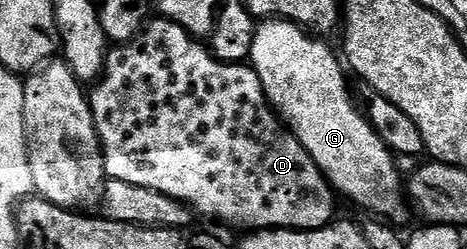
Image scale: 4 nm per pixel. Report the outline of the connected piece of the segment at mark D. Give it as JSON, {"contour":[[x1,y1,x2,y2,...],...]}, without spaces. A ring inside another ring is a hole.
{"contour":[[153,18,134,40,108,49,105,57,105,71,92,85,93,92,91,88,88,93,93,121,97,127,97,137,101,140,101,151,105,154,106,177,119,182,131,182,131,186,147,186,147,190,159,190,159,194,167,194,181,204,189,205,198,217,210,216,213,220,222,220,225,224,234,224,237,228,245,228,244,230,324,228,334,219,334,189,311,158,311,154,307,154,305,147,294,138,293,133,285,127,277,113,273,111,259,82,259,74,248,63,226,64,224,60,218,60,206,45,204,48,201,44,204,43,190,36,189,32,183,30,183,26,179,26,175,21]]}

